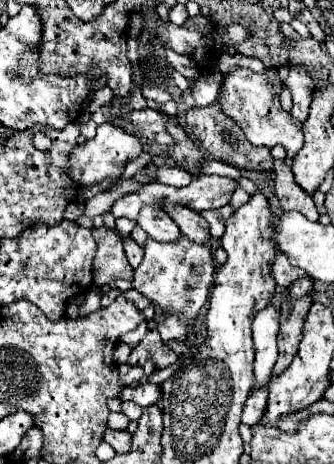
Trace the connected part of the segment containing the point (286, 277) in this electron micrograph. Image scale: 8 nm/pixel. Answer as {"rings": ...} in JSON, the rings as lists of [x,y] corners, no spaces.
{"rings":[[[277,253],[277,255],[275,255],[275,261],[271,263],[271,277],[275,279],[275,283],[277,283],[279,287],[289,287],[295,279],[305,277],[305,273],[303,273],[301,269],[293,267],[293,265],[285,259],[285,255]]]}

